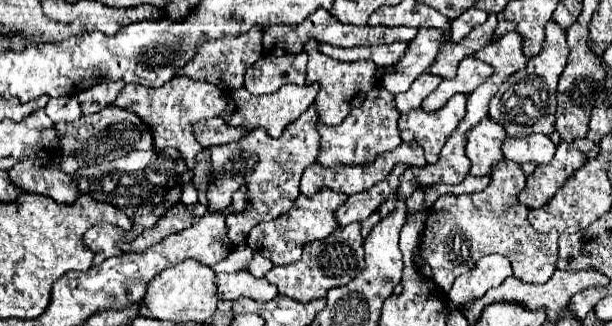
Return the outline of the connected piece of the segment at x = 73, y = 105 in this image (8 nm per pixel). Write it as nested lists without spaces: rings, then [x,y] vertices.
[[[69,94],[63,98],[51,98],[45,106],[45,112],[53,122],[73,122],[75,118],[83,116],[75,94]]]

